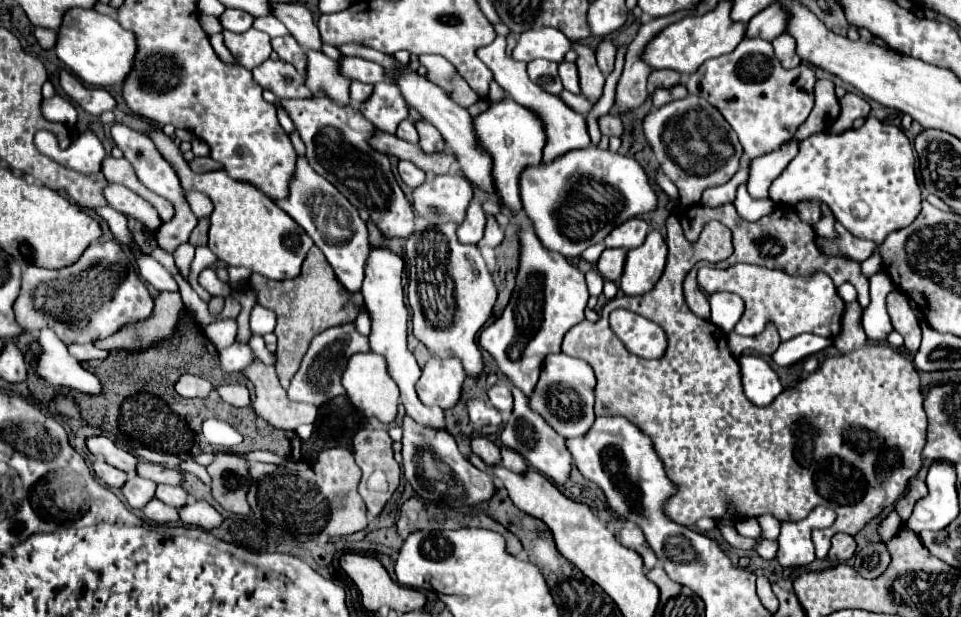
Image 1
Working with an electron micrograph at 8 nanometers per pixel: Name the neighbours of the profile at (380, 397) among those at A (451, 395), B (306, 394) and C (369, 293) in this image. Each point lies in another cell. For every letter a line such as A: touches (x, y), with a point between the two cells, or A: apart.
A: apart
B: touches (345, 368)
C: touches (388, 373)

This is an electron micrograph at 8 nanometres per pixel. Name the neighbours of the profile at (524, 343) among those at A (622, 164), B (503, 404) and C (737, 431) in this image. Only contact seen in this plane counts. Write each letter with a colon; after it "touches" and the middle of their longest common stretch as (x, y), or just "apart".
A: touches (542, 244)
B: touches (506, 381)
C: touches (567, 332)

